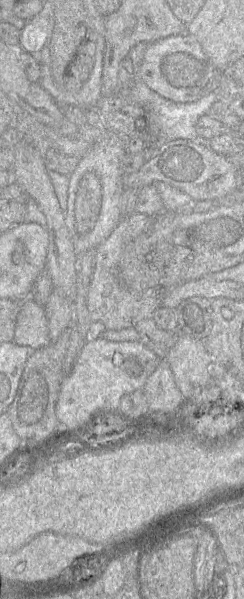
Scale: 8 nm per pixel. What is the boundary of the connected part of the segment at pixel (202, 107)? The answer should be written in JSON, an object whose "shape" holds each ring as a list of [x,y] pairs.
{"shape":[[[141,42],[131,48],[127,56],[134,67],[133,74],[129,74],[120,65],[119,69],[119,90],[121,87],[129,87],[130,80],[130,100],[141,105],[152,117],[152,122],[157,125],[163,138],[168,140],[199,140],[196,132],[196,123],[202,115],[206,115],[217,99],[215,92],[211,92],[200,99],[189,103],[176,103],[168,100],[150,89],[139,77],[139,70],[142,65],[144,54],[150,43]]]}

